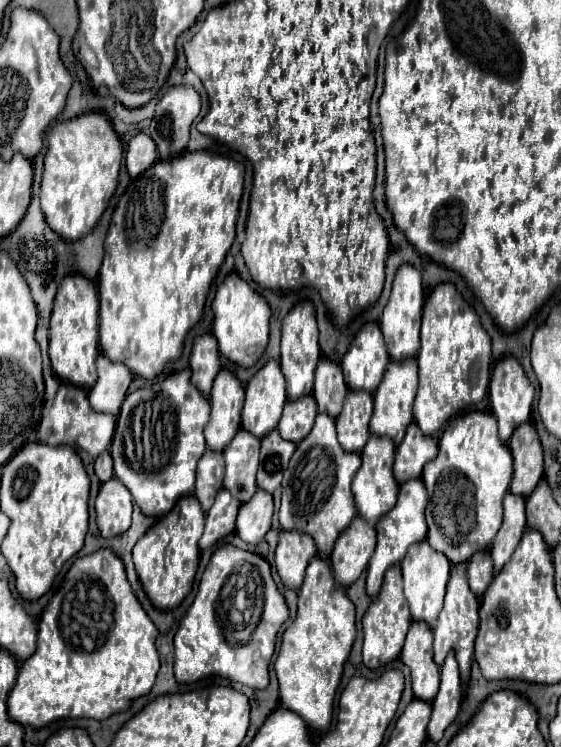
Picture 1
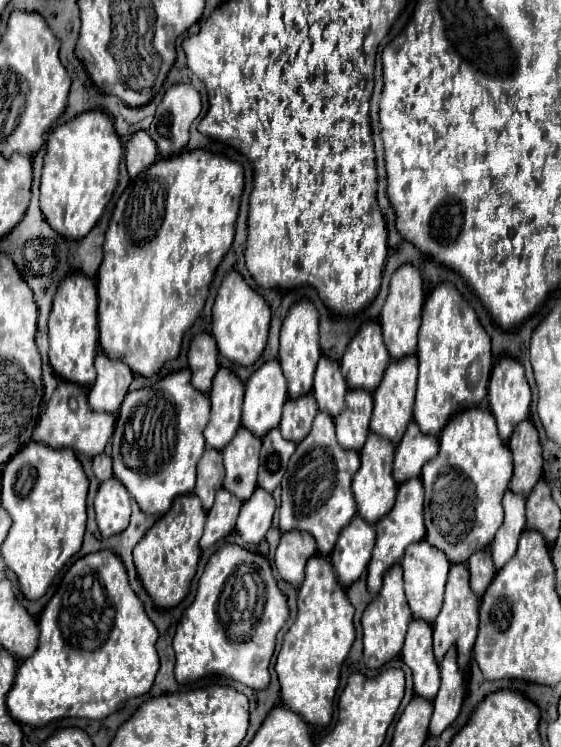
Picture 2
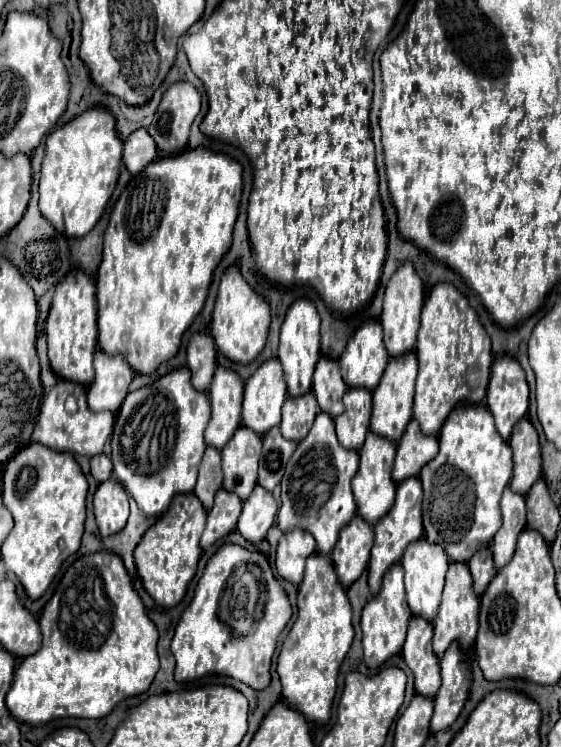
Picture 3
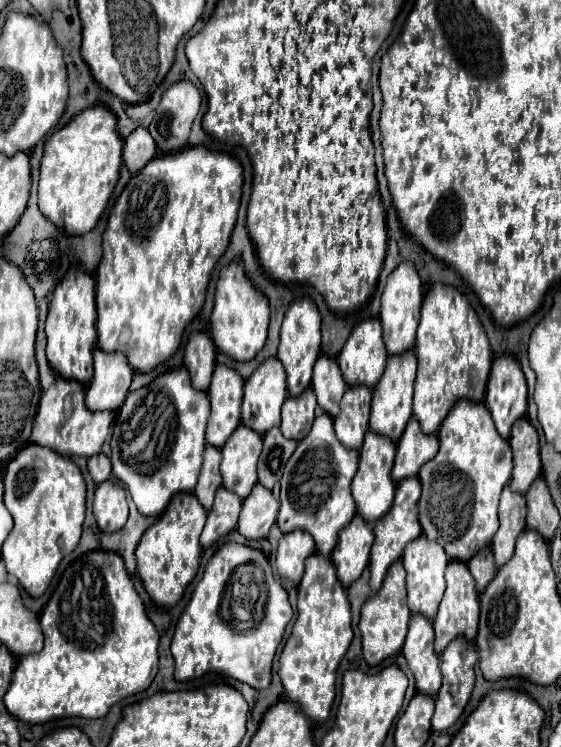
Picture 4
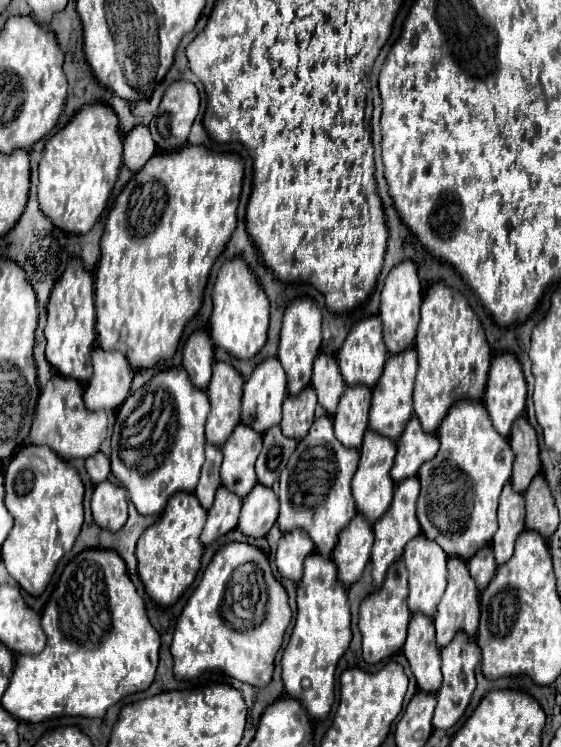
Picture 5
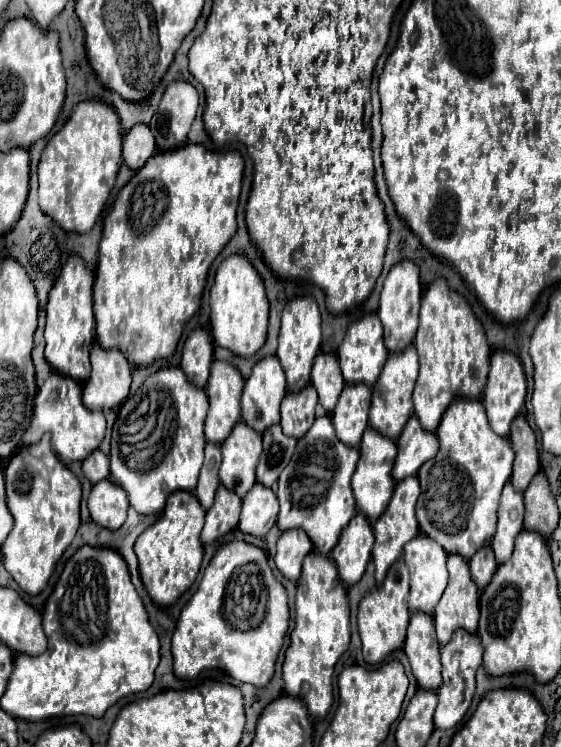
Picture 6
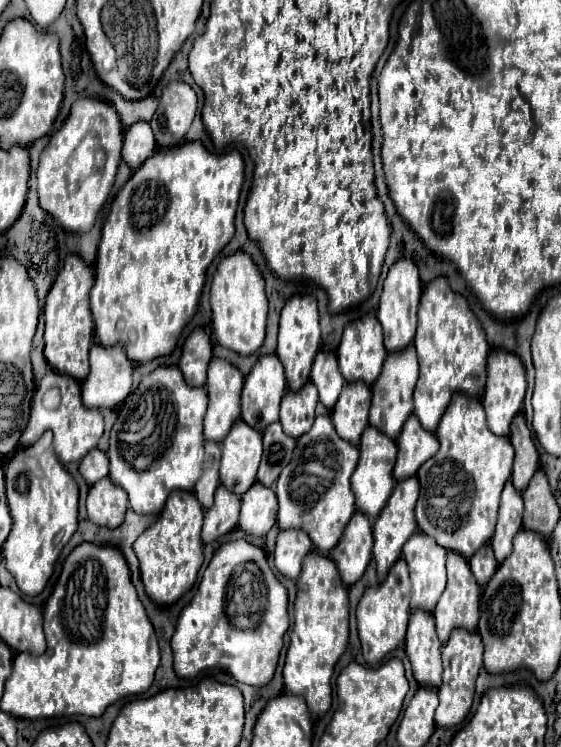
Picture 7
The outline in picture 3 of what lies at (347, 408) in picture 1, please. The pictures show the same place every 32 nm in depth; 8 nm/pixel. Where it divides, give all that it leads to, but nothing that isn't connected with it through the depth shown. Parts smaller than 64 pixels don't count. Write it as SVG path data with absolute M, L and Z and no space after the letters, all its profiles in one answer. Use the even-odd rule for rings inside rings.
M350 388L344 396L344 412L334 418L338 442L344 448L360 450L366 434L372 412L372 392L366 388Z

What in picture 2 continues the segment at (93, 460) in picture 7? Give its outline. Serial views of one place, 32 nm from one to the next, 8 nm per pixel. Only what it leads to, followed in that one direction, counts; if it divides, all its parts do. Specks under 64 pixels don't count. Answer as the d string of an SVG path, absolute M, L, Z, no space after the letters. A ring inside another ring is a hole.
M106 454L96 456L92 464L94 464L94 474L100 482L112 478L112 460L110 460L110 456L106 456Z

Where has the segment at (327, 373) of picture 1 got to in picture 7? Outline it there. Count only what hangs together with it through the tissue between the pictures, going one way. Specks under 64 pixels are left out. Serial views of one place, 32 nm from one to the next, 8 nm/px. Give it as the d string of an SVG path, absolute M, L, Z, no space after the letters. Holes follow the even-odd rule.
M318 352L318 356L314 358L314 364L312 364L310 380L318 388L320 402L328 410L332 410L340 396L340 390L344 386L344 376L338 368L338 360L336 360L334 352Z

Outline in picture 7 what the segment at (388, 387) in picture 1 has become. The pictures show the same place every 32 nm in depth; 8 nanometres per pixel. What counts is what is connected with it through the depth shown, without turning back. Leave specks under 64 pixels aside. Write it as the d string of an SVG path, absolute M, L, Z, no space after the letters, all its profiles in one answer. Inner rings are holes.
M410 344L400 352L390 352L382 368L382 376L378 376L378 380L372 386L370 426L378 428L382 434L396 440L398 432L402 430L402 424L412 414L412 392L414 392L416 380L418 380L418 360L416 360L414 344Z

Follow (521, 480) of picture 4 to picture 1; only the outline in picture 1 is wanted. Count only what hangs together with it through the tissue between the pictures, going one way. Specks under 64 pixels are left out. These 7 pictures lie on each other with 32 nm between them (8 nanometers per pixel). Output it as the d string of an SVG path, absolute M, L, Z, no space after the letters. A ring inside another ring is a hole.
M528 422L522 424L514 430L508 446L514 456L514 476L510 492L530 496L530 492L544 476L544 450L536 428Z

